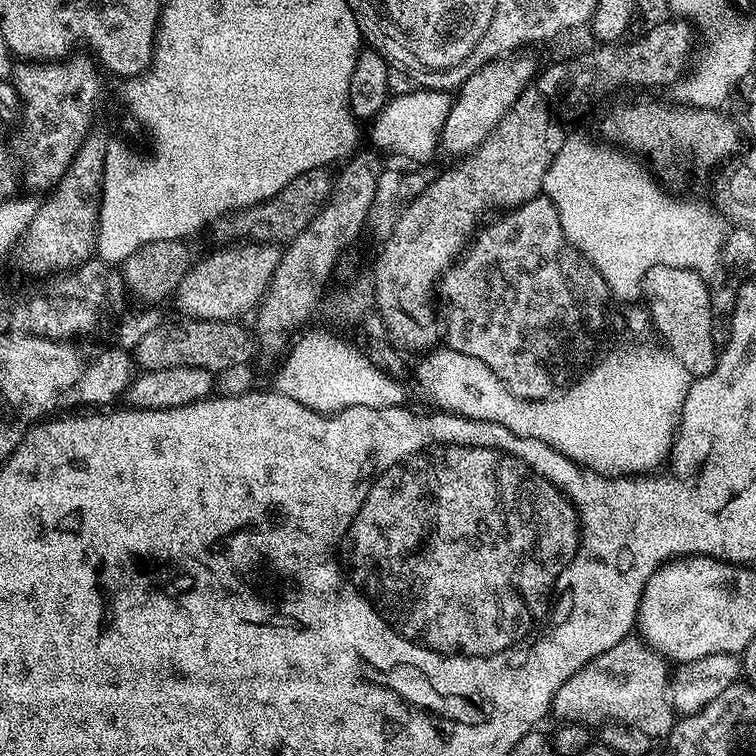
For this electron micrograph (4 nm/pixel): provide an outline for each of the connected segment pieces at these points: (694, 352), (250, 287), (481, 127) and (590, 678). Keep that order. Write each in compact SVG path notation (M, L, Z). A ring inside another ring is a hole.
M654 266L645 274L643 282L643 303L648 303L646 307L647 315L650 317L650 324L660 328L660 332L666 339L672 340L670 351L673 356L686 366L686 370L693 374L703 374L712 372L716 365L718 355L718 340L712 337L712 296L708 293L708 284L703 275L696 270L678 270L674 266Z
M236 242L220 247L224 248L210 253L201 264L193 263L176 288L174 301L181 317L239 321L244 318L240 316L251 313L263 301L278 268L281 249L275 243L261 242Z
M520 50L515 54L500 56L497 60L482 66L474 74L470 74L466 83L460 85L460 97L456 96L453 99L449 117L446 118L445 126L441 130L439 147L443 154L445 152L448 156L456 156L452 158L471 155L502 122L502 118L512 109L514 102L518 102L518 98L538 75L536 60L528 52L531 51Z
M625 638L578 670L554 694L551 715L565 724L603 726L609 722L638 726L653 738L667 737L674 723L670 699L670 664L643 639Z

